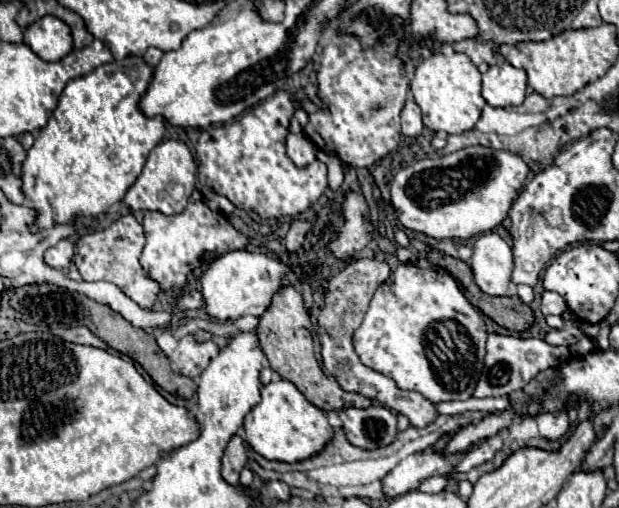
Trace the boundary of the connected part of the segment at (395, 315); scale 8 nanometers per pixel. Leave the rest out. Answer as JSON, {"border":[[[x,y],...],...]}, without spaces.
{"border":[[[400,264],[390,280],[376,290],[364,322],[354,332],[354,350],[368,368],[392,378],[398,388],[416,390],[430,402],[440,404],[446,400],[468,400],[472,396],[484,368],[486,336],[482,314],[466,300],[450,274],[418,264]]]}

